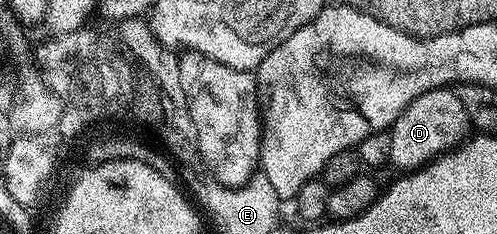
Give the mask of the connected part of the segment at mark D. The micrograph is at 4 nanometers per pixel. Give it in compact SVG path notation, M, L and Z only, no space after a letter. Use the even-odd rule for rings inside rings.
M449 88L423 92L423 96L415 96L415 100L411 100L407 108L403 108L403 112L387 131L391 140L389 162L397 165L401 172L419 170L440 158L442 154L457 149L466 141L470 130L467 112L463 110L456 92Z

